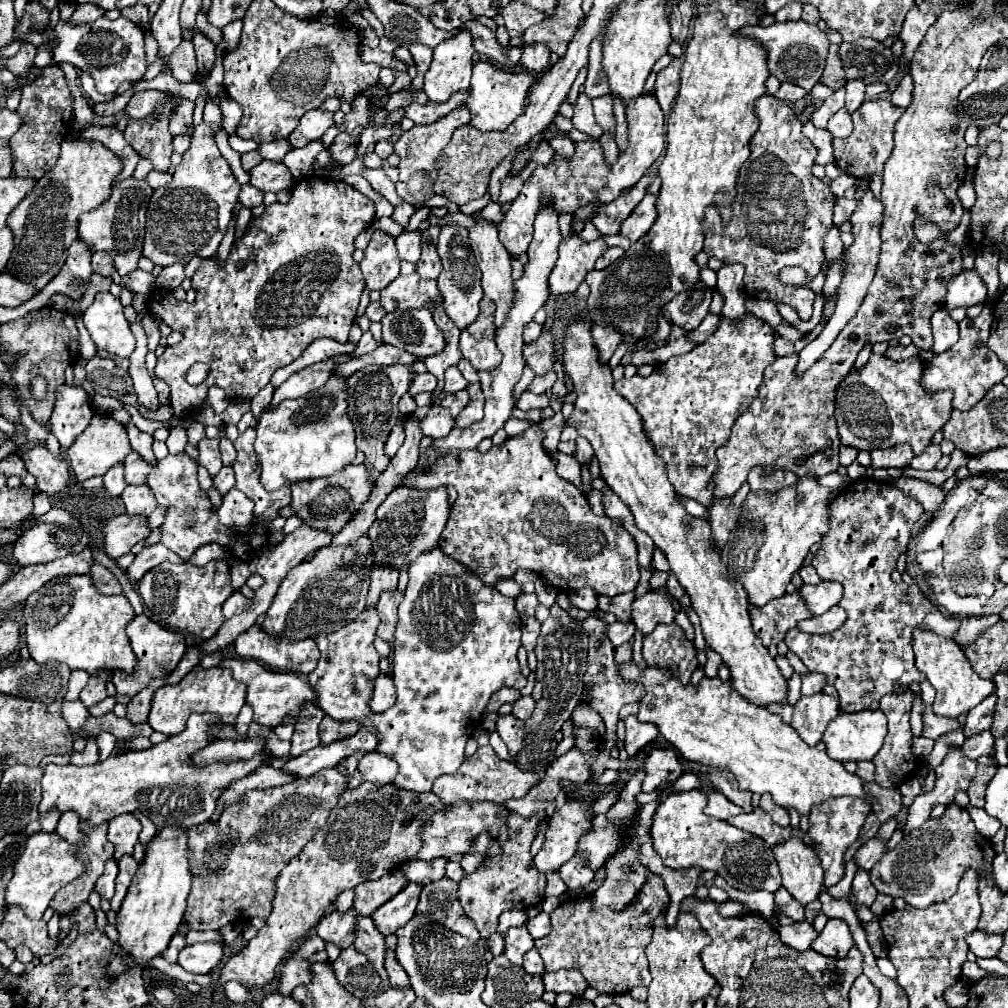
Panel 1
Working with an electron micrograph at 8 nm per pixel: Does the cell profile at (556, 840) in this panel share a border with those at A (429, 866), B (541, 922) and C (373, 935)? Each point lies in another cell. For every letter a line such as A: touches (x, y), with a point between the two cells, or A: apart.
A: apart
B: apart
C: apart

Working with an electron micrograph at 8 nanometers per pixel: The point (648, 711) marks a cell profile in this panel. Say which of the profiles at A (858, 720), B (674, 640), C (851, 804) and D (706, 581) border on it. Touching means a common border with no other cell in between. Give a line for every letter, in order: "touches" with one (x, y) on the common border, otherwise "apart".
A: touches (828, 755)
B: touches (670, 674)
C: touches (841, 796)
D: touches (745, 697)

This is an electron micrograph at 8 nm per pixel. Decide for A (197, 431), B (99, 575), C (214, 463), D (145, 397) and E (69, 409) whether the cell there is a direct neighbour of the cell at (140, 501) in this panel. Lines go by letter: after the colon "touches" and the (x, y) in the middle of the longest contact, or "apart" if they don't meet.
A: apart
B: apart
C: apart
D: apart
E: apart

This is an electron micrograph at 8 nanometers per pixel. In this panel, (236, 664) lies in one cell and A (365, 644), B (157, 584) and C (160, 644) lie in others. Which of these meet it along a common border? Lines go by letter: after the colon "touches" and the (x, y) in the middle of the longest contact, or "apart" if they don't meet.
A: touches (311, 689)
B: apart
C: apart

